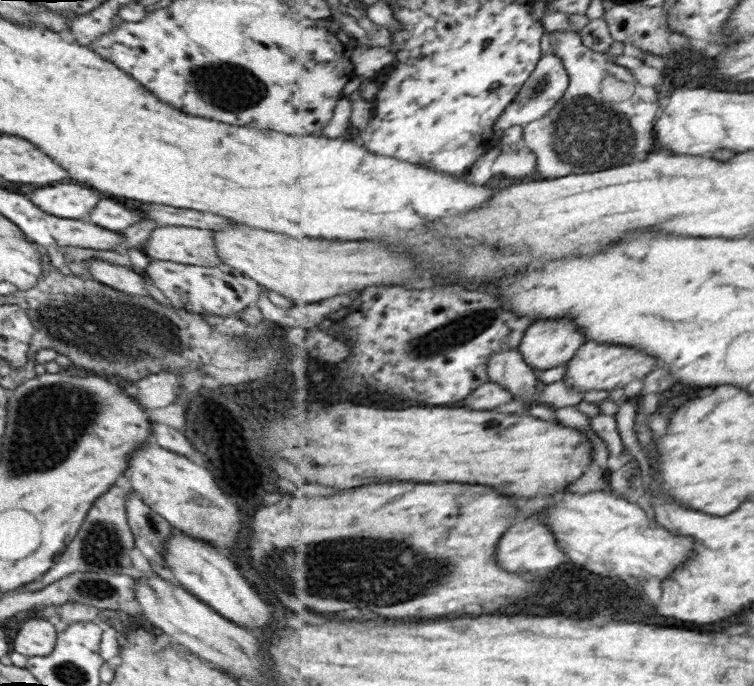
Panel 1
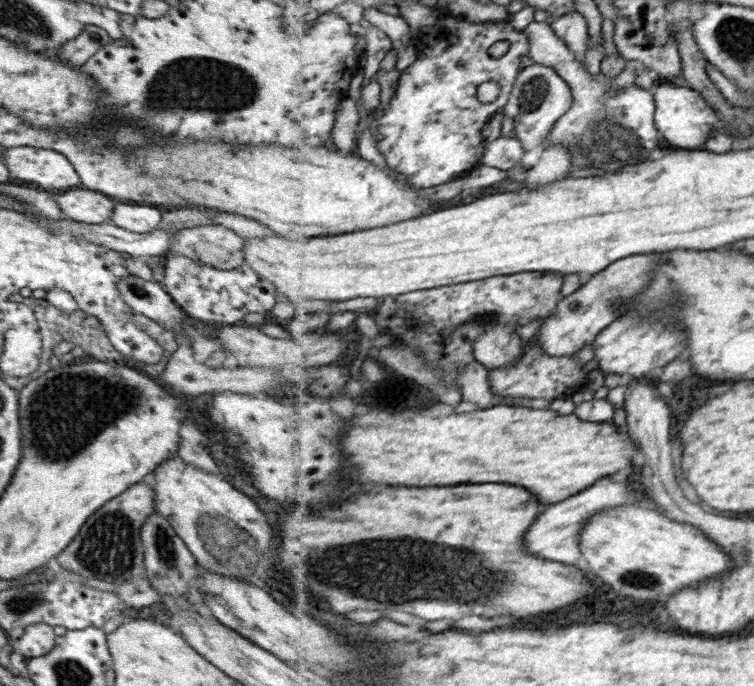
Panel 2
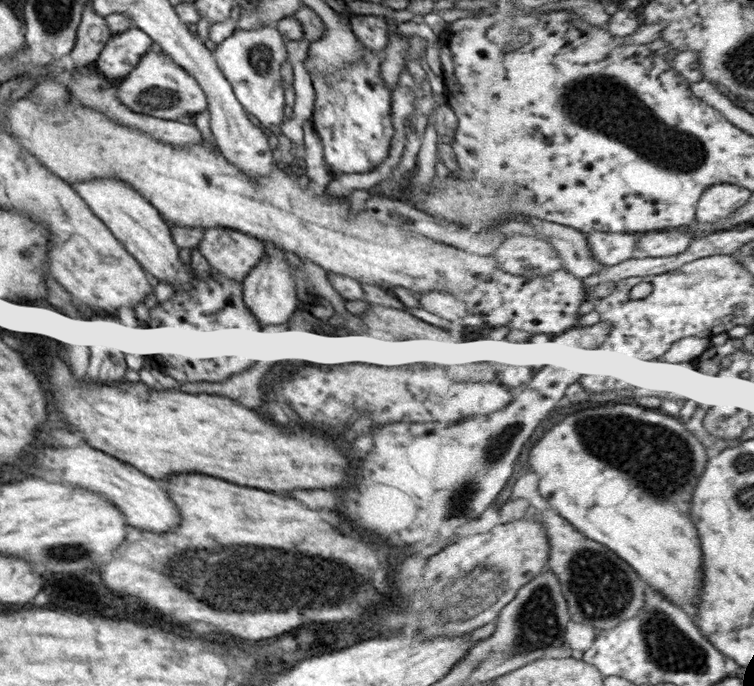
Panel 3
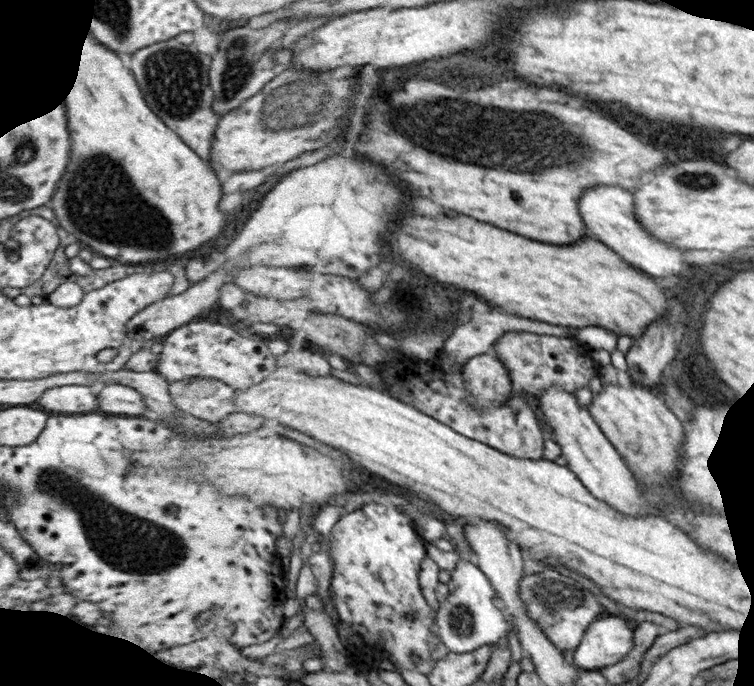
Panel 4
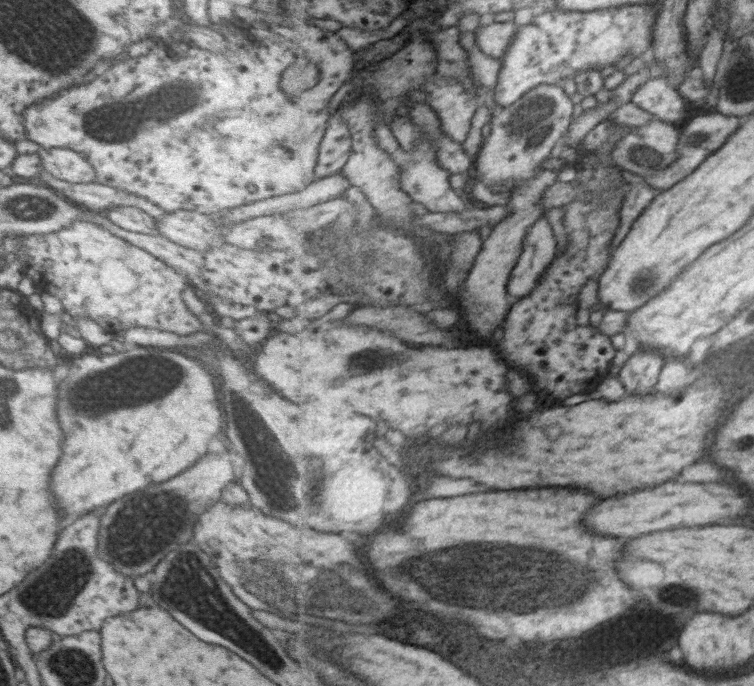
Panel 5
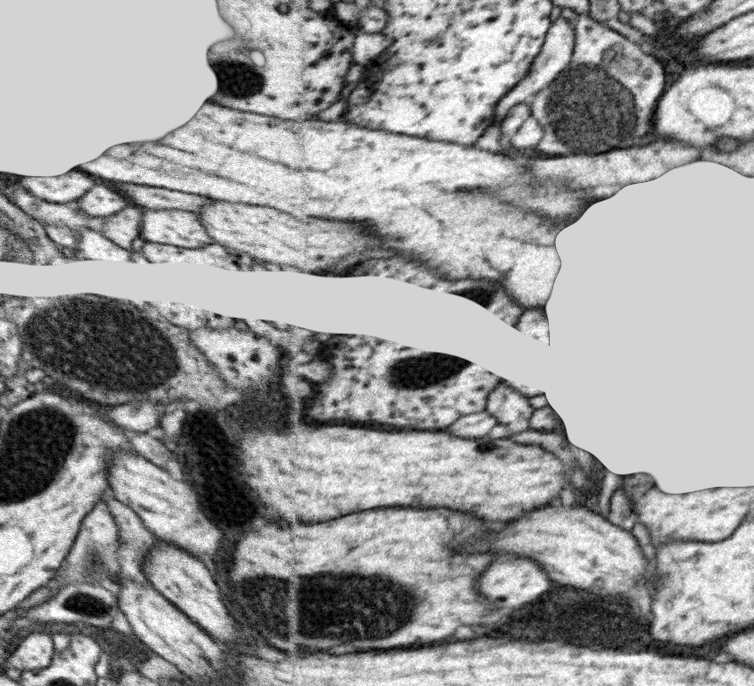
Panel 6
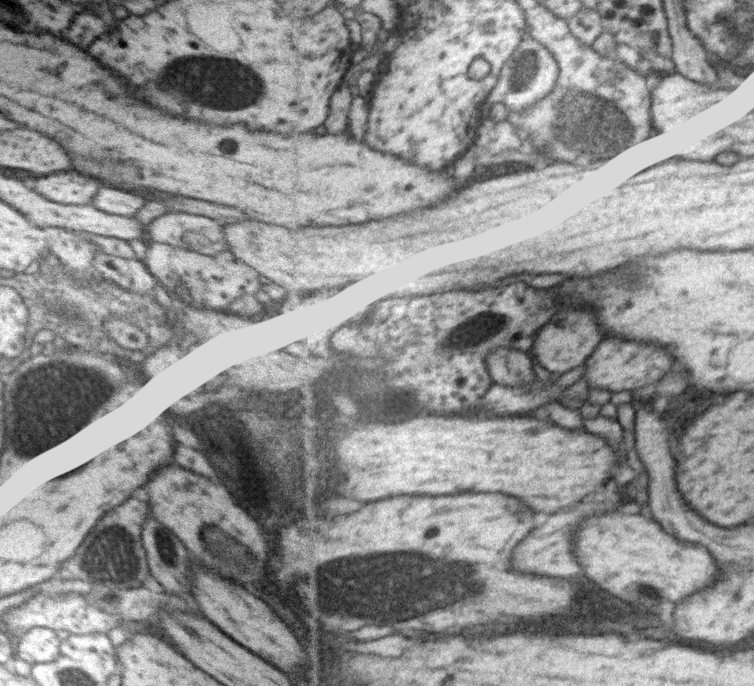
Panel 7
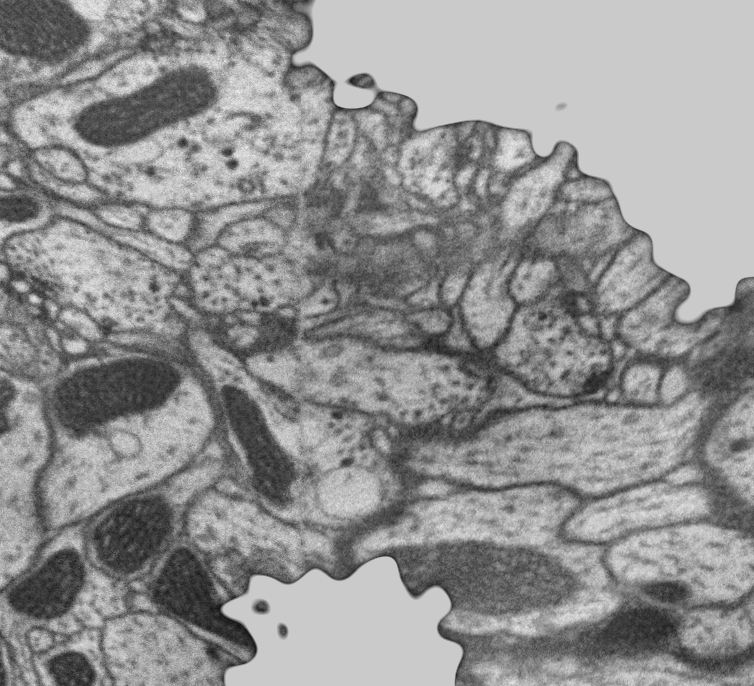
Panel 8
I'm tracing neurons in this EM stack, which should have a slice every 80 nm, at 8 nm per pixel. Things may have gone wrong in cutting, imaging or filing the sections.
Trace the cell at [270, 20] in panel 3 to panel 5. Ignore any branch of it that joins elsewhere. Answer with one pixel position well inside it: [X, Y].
[494, 39]

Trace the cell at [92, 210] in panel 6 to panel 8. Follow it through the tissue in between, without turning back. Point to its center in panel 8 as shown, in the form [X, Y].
[175, 226]

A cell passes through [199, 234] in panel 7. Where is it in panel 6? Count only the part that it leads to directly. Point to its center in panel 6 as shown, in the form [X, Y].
[177, 228]

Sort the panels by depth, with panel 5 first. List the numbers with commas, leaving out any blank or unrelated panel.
5, 8, 3, 4, 2, 7, 1, 6

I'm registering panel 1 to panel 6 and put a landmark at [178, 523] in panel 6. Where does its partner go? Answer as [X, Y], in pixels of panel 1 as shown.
[183, 500]

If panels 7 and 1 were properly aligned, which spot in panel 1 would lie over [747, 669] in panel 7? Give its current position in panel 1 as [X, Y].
[737, 652]

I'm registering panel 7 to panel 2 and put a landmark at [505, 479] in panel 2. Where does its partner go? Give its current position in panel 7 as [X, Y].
[511, 489]

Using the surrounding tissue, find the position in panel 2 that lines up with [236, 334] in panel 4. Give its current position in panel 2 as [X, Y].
[240, 315]

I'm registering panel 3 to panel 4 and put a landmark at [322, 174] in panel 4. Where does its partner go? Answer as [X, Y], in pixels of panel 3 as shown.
[447, 520]

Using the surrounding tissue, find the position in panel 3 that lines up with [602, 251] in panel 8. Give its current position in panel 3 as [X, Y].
[169, 204]

